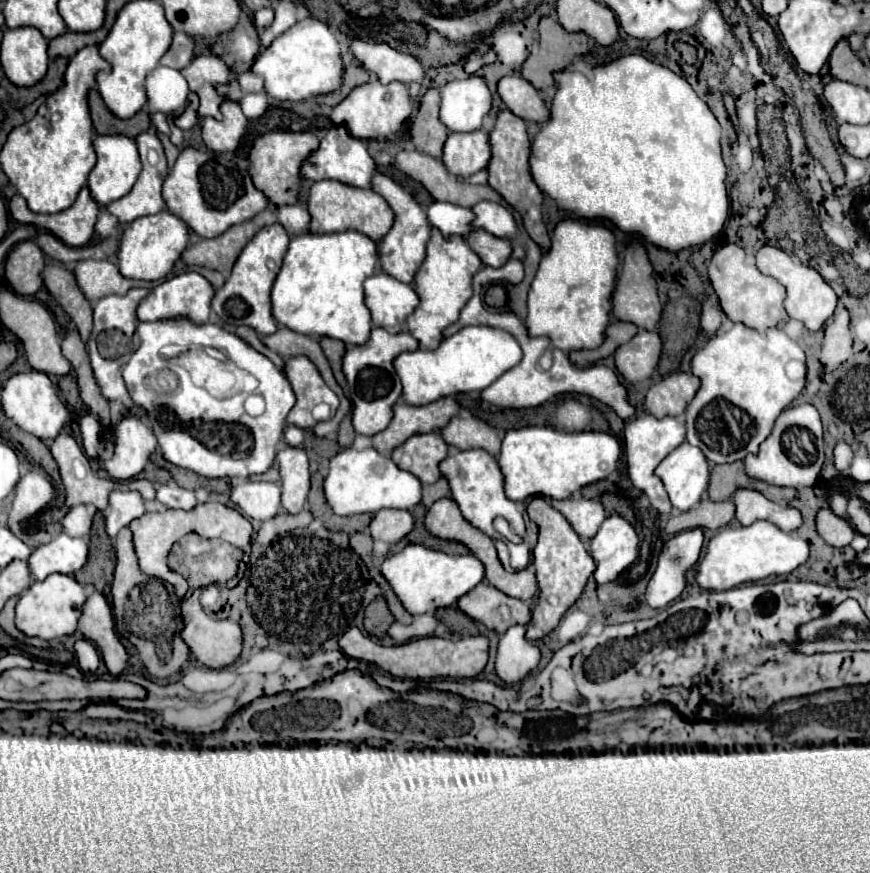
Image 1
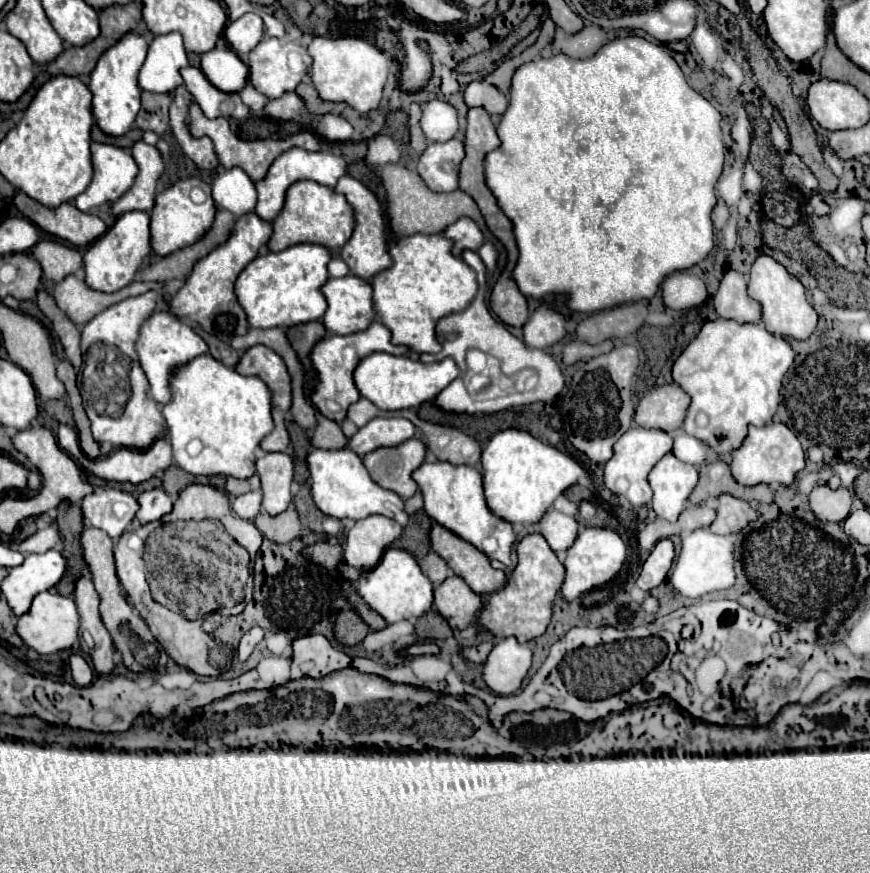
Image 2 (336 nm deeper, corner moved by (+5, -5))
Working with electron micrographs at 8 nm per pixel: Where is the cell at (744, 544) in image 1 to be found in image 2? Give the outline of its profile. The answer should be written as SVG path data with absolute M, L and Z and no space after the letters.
M696 529L692 533L682 535L682 551L674 569L670 571L672 587L690 599L698 599L706 593L728 589L736 583L736 557L734 557L734 543L728 537L716 535L708 529Z

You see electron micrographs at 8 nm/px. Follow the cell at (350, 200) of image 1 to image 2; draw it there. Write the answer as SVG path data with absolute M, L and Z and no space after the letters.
M298 181L286 193L286 203L280 215L272 221L274 233L268 241L270 251L284 251L296 243L316 243L324 247L342 247L354 233L354 209L344 195L316 181Z

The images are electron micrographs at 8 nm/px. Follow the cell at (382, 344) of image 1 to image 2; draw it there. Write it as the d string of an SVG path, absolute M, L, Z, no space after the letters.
M374 321L366 331L360 331L360 333L326 335L320 343L314 345L310 357L312 357L312 363L314 363L316 375L318 375L318 385L316 385L310 399L312 399L312 405L324 417L328 417L336 423L342 423L346 419L348 407L360 399L360 393L358 393L356 383L354 383L354 369L358 367L360 359L368 357L374 351L386 351L386 353L392 353L392 355L406 355L408 347L406 345L394 345L388 327L384 327L378 321Z

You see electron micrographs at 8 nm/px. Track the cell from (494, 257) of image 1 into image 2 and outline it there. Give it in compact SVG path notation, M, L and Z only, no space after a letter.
M462 217L458 219L456 223L452 223L444 235L448 239L454 241L454 247L452 247L452 253L456 257L460 257L466 249L472 249L472 251L478 251L484 243L484 235L480 231L480 227L476 225L476 221L472 221L470 217Z

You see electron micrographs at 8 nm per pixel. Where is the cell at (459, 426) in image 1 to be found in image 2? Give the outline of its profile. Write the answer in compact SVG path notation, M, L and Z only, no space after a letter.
M402 409L394 411L392 415L396 417L406 417L412 421L428 439L428 449L440 459L440 461L450 461L452 465L476 465L480 461L482 449L478 441L470 435L466 435L460 429L448 427L448 425L436 425L422 421L416 411L412 409Z

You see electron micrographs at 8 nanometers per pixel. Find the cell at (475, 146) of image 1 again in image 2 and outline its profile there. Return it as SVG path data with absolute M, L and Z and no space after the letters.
M460 139L430 143L416 169L432 191L454 191L458 189L458 171L462 159L464 143Z

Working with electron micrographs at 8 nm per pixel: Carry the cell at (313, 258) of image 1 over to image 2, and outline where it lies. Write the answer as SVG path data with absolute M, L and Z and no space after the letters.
M302 243L284 251L270 251L258 255L236 281L236 297L248 315L250 327L294 327L324 317L328 303L322 293L322 285L328 281L330 249L324 245Z

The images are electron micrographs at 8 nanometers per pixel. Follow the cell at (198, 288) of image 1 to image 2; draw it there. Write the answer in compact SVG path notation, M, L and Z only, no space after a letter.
M154 311L140 327L140 335L136 341L136 351L140 357L140 365L148 377L150 383L150 395L154 401L158 401L160 405L164 405L170 399L170 389L168 389L168 381L170 381L170 371L174 367L180 367L184 363L188 363L190 359L208 353L208 345L204 343L204 339L186 323L182 323L174 313L170 311Z

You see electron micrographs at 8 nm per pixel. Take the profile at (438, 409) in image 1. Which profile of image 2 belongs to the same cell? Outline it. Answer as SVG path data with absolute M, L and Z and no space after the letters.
M374 417L348 441L360 457L378 447L396 447L414 437L414 425L402 417Z

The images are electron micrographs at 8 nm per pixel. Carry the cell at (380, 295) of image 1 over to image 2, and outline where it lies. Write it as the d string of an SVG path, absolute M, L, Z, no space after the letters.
M356 275L340 279L330 277L324 285L328 311L322 319L324 327L336 335L350 335L370 327L374 321L372 285Z

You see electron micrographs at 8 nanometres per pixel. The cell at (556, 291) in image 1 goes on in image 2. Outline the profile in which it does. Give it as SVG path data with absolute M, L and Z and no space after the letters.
M542 303L524 325L524 343L528 347L546 349L566 337L566 319L560 311L550 307L550 303Z

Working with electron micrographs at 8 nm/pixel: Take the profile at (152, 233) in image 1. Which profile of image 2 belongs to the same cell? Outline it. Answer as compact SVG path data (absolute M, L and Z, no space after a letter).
M130 211L118 217L118 221L100 237L96 239L90 249L84 253L84 271L88 287L96 291L114 293L122 287L130 285L142 263L152 255L150 245L150 215L144 211Z

